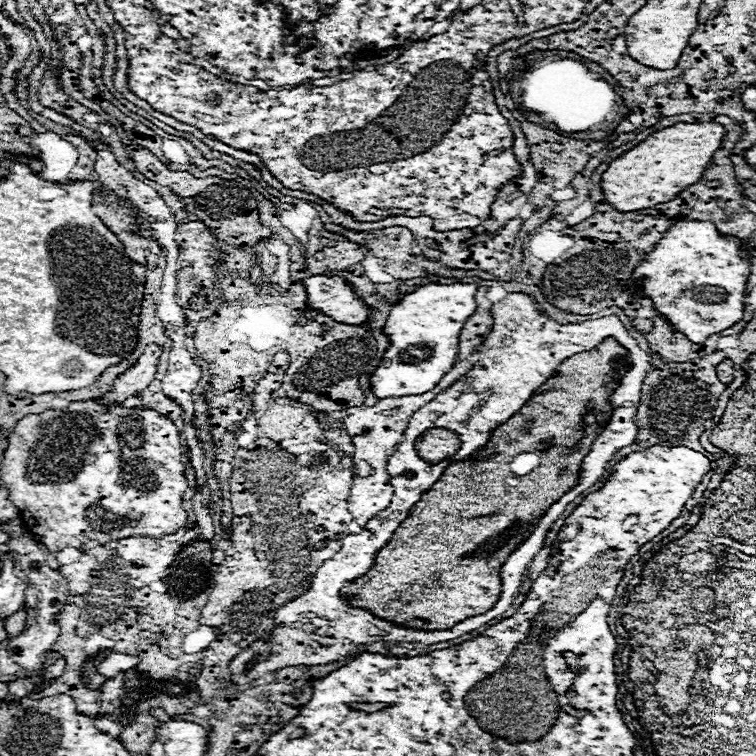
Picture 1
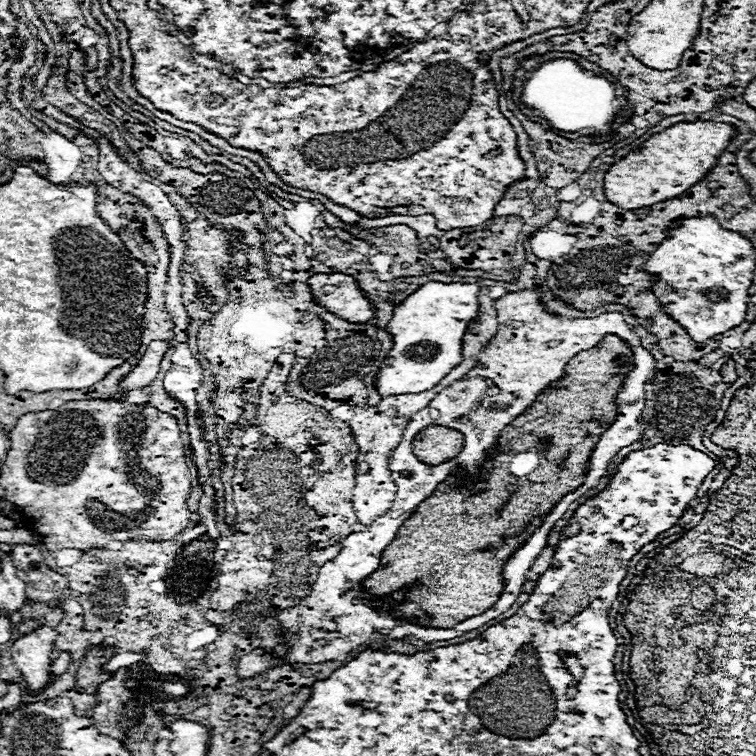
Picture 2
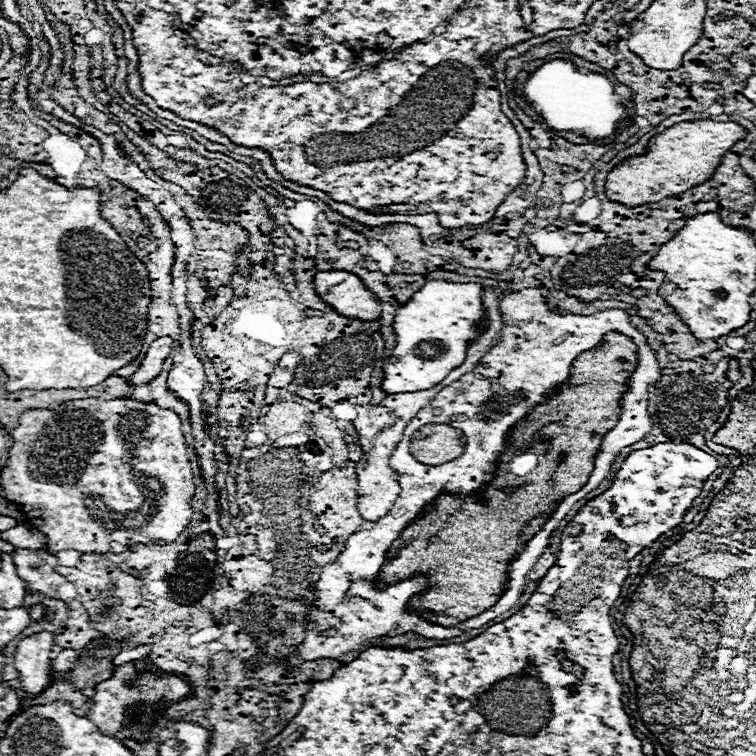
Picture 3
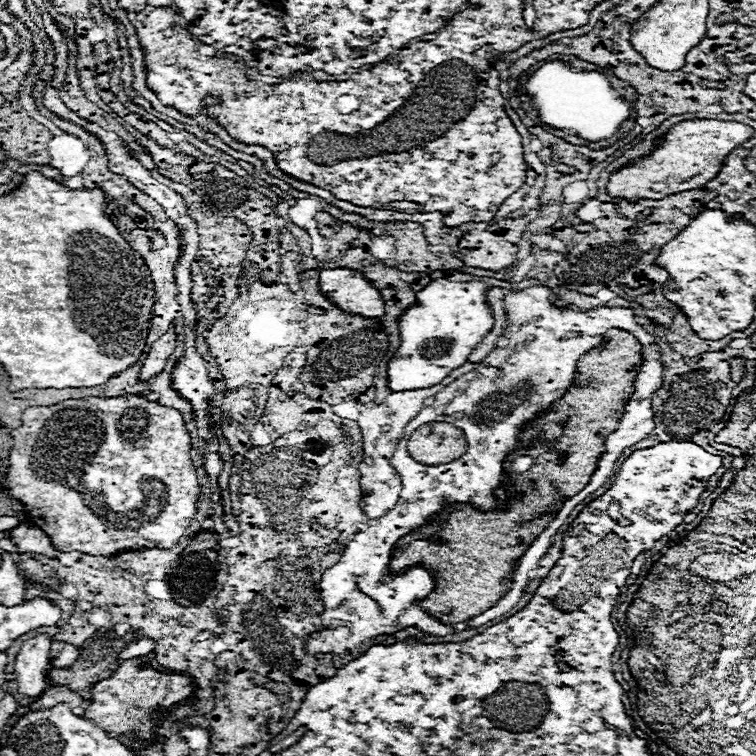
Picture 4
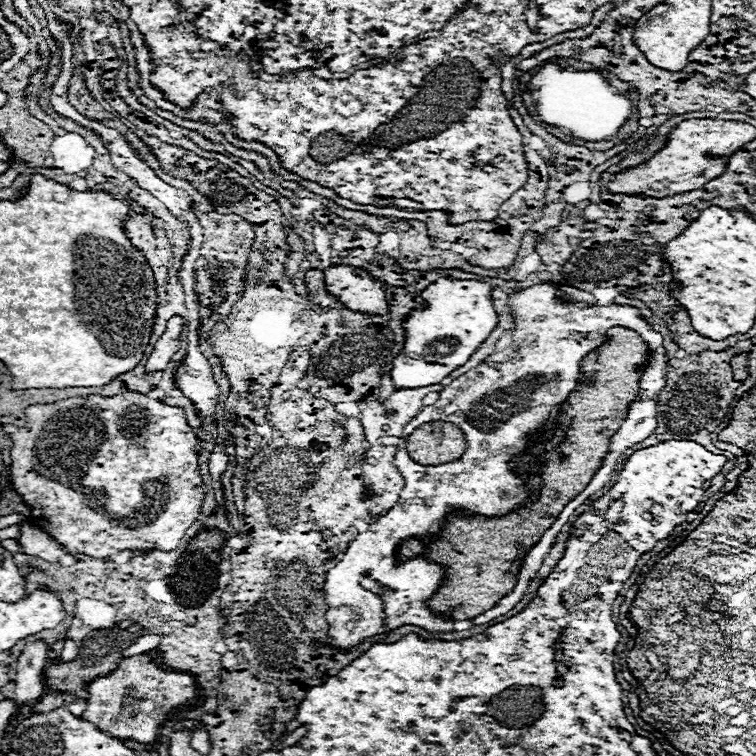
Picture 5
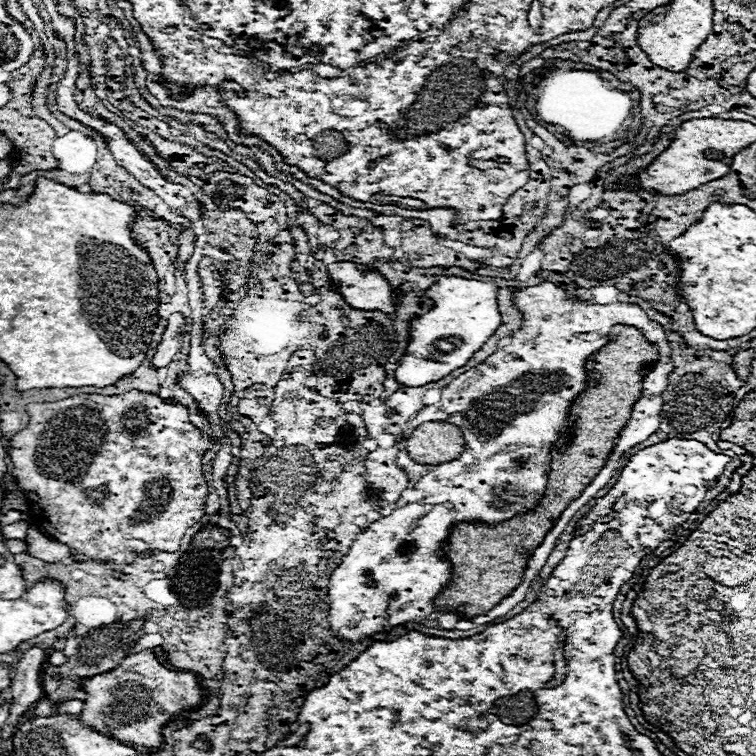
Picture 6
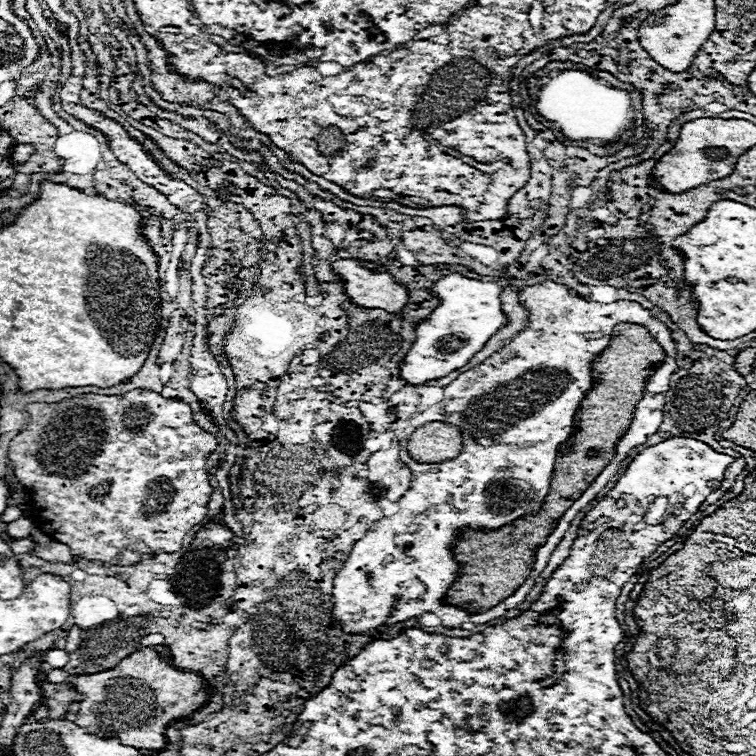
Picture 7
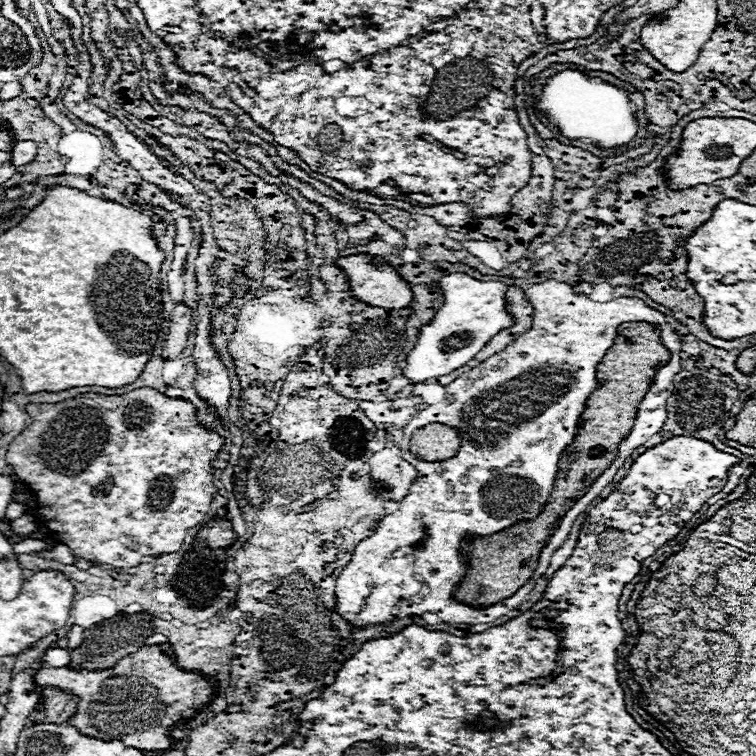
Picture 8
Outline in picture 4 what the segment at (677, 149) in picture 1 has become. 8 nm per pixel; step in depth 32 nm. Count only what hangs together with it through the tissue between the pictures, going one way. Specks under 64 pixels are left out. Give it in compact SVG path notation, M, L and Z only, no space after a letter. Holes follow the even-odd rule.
M684 120L672 126L668 134L664 134L660 146L652 152L652 156L614 172L606 186L608 194L636 202L640 198L660 200L672 194L704 186L722 170L722 162L726 160L726 156L750 136L754 136L754 128L740 122Z

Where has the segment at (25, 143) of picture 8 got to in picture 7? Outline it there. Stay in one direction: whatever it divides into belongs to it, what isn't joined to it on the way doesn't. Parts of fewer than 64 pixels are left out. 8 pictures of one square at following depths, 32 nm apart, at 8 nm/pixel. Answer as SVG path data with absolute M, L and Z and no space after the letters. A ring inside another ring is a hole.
M18 144L14 150L12 150L12 164L24 164L28 162L28 158L34 154L34 146L32 144Z

